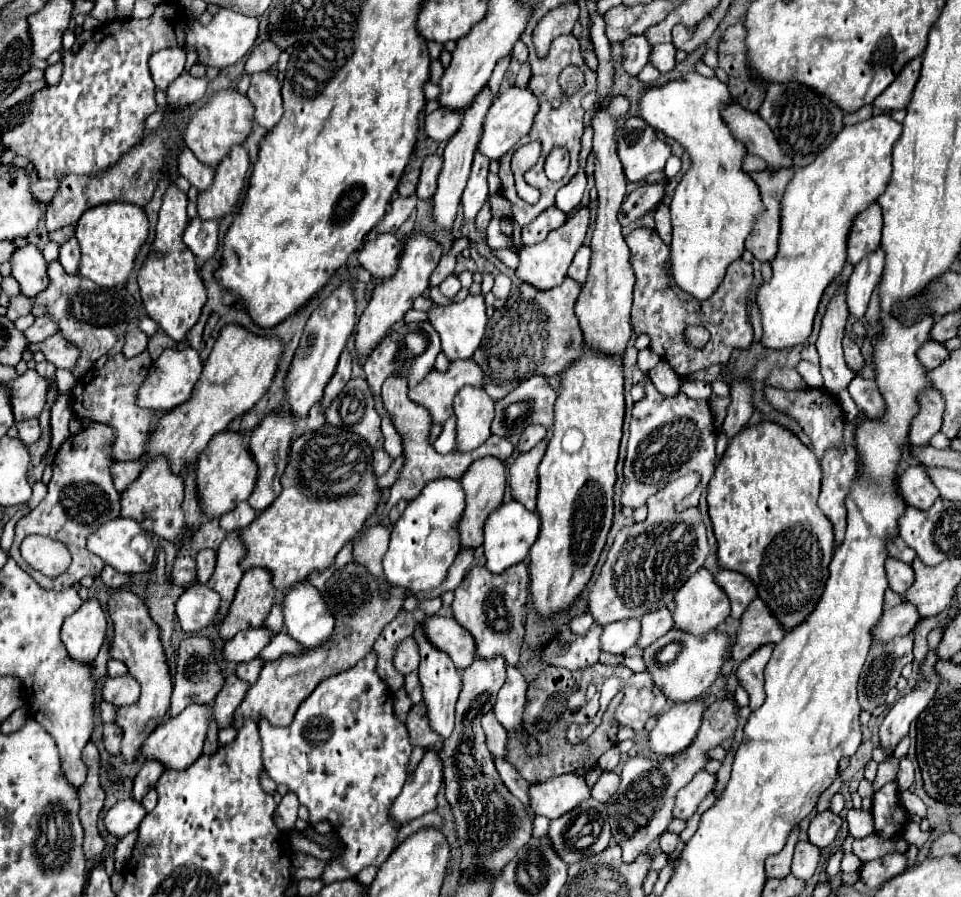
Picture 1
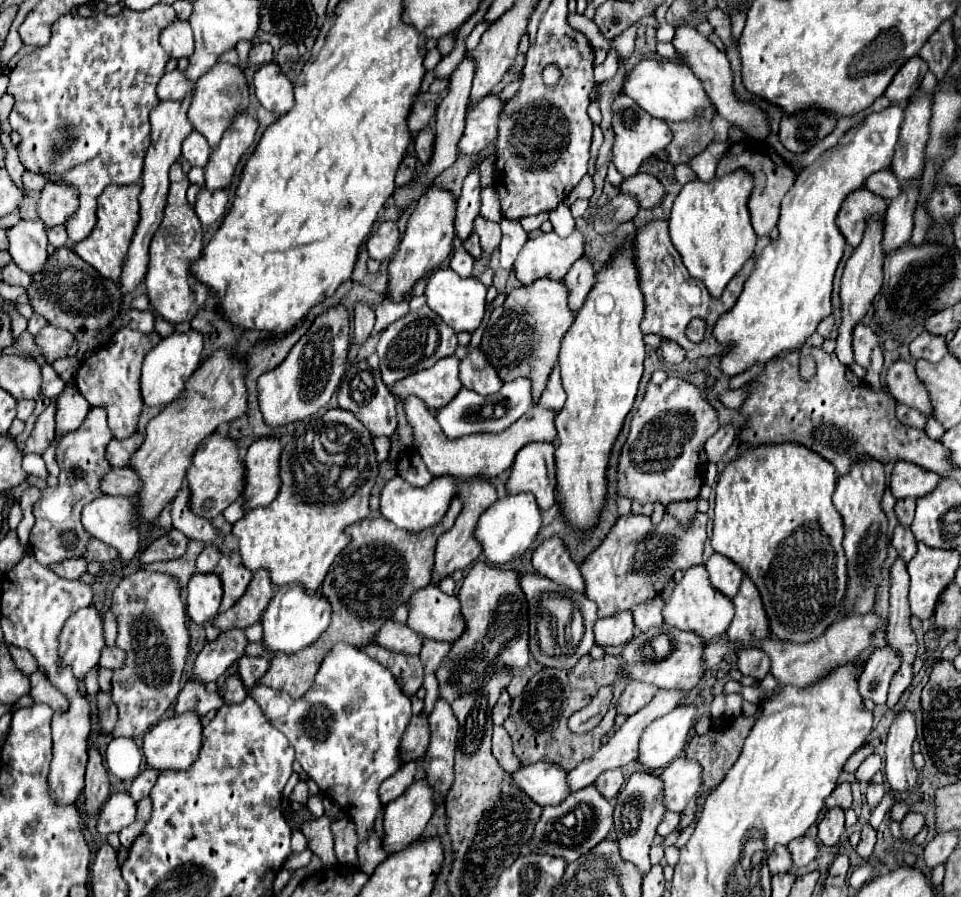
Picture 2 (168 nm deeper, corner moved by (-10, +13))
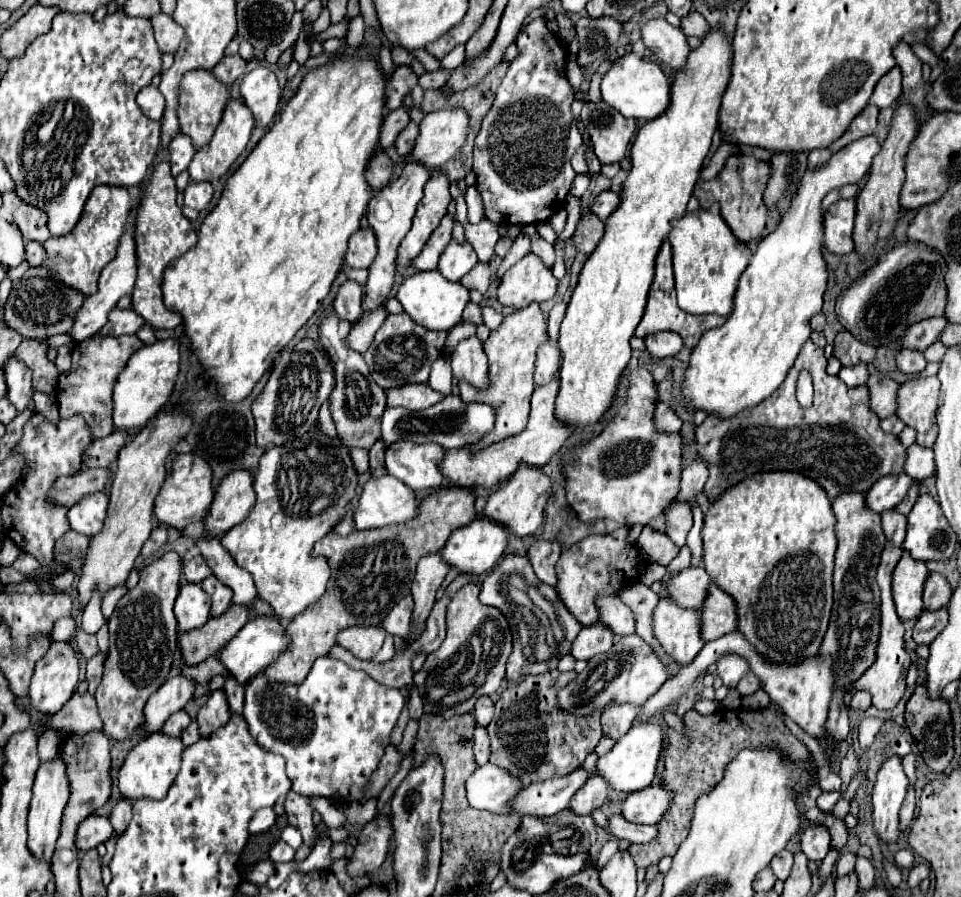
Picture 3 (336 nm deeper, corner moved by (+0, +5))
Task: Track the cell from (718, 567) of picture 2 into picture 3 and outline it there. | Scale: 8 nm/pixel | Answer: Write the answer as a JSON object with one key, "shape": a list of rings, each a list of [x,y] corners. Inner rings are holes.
{"shape":[[[689,567],[689,569],[675,573],[667,581],[665,597],[675,601],[675,605],[683,609],[697,609],[703,603],[709,585],[711,585],[711,577],[707,575],[703,567],[699,569]]]}

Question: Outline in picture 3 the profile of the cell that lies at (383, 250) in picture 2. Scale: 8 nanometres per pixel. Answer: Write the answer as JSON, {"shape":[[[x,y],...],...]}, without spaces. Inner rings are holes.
{"shape":[[[361,227],[351,239],[345,253],[345,263],[353,269],[369,267],[377,255],[377,239],[371,227]]]}

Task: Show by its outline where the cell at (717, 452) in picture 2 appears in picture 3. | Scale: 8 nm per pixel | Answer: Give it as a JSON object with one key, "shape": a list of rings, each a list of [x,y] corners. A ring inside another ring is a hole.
{"shape":[[[693,461],[683,473],[681,473],[681,487],[679,487],[679,493],[675,497],[675,501],[681,501],[681,503],[687,503],[689,499],[697,497],[701,491],[703,491],[703,485],[707,481],[707,465],[703,461]]]}

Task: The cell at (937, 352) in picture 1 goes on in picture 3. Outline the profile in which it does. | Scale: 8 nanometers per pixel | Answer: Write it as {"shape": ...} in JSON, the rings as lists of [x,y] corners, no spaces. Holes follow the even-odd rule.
{"shape":[[[901,349],[897,353],[897,369],[905,375],[917,375],[925,369],[927,361],[923,357],[921,351],[913,351],[913,349]]]}

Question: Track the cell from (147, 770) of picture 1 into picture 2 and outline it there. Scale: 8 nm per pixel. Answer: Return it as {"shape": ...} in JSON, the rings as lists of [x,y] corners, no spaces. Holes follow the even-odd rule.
{"shape":[[[145,769],[141,775],[137,775],[131,783],[131,789],[129,789],[129,795],[135,799],[135,801],[141,801],[143,797],[149,795],[149,791],[153,789],[155,781],[157,781],[159,773],[155,769]]]}

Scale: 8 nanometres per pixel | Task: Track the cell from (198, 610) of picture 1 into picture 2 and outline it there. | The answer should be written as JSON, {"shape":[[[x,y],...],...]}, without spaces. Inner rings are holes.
{"shape":[[[215,573],[193,575],[187,583],[187,613],[191,621],[205,623],[215,617],[221,595],[221,579]]]}

